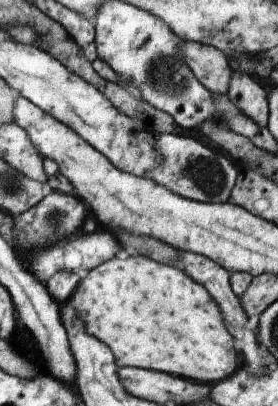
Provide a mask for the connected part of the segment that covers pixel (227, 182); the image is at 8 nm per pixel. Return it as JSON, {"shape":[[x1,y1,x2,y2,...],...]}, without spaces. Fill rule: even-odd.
{"shape":[[176,133,155,134,154,142,163,161,157,169,153,169,150,178,193,201,225,203,229,200,241,171,241,167,232,159,226,158,220,152,214,152,193,138]]}

